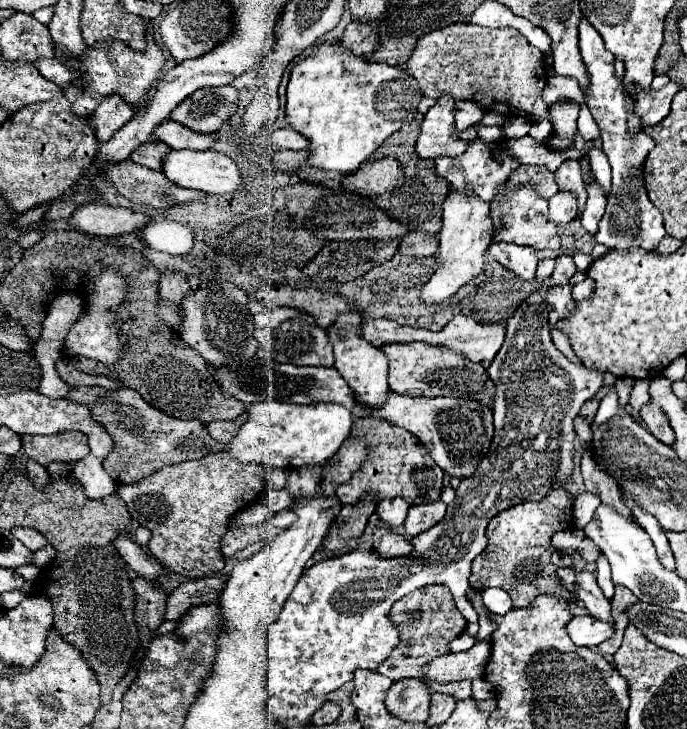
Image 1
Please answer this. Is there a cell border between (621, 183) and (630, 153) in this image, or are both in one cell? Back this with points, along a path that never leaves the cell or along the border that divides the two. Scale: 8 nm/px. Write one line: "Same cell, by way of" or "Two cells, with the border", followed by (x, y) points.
Same cell, by way of (616, 175)

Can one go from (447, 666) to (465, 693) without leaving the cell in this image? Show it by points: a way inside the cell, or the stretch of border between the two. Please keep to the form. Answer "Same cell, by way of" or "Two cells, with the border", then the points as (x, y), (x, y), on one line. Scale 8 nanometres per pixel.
Two cells, with the border (433, 685), (435, 683), (449, 684), (461, 682), (464, 680), (471, 681)

